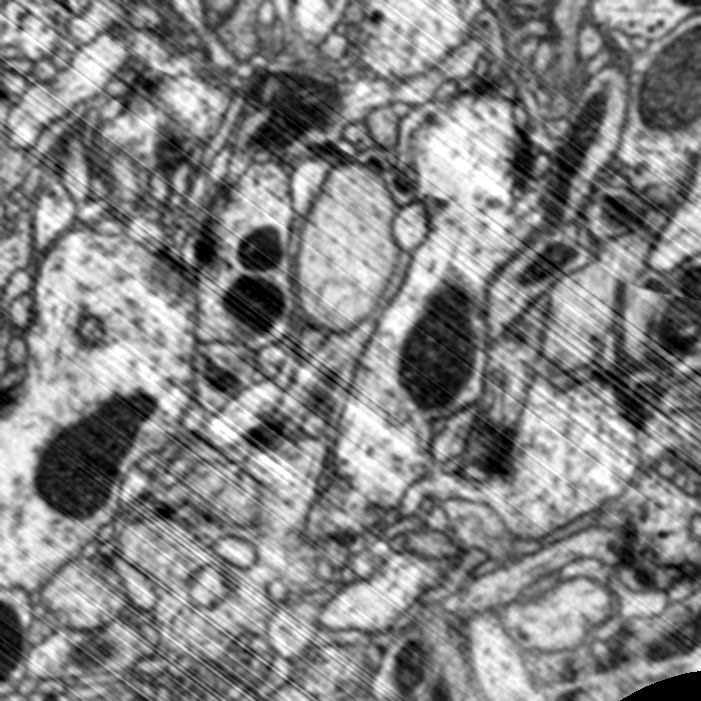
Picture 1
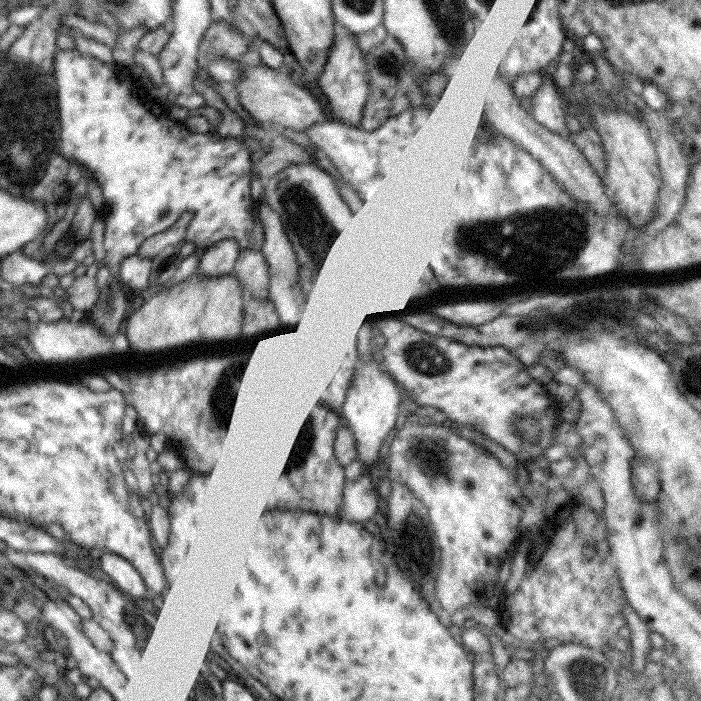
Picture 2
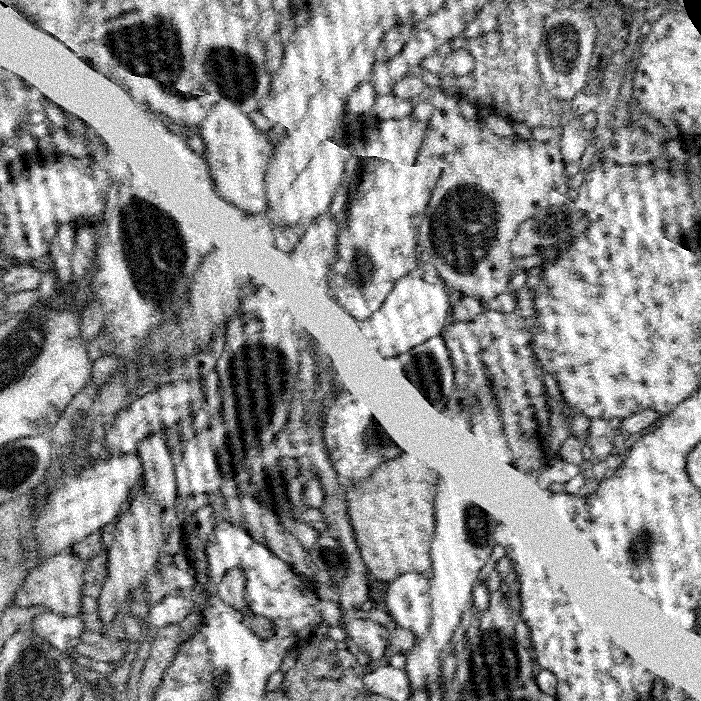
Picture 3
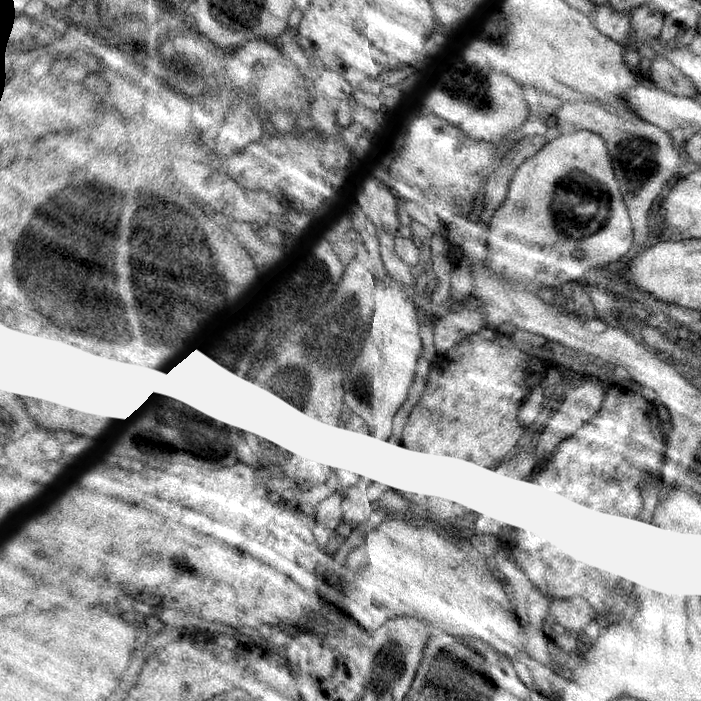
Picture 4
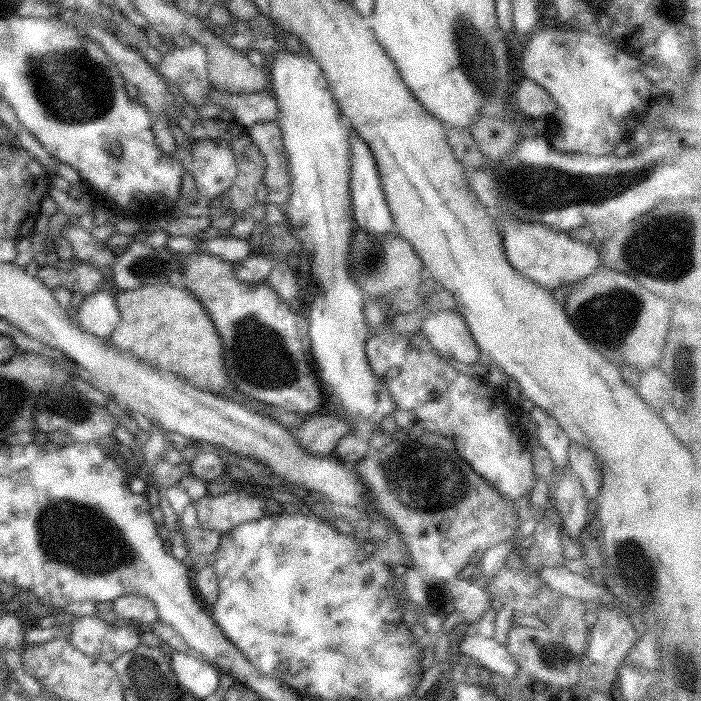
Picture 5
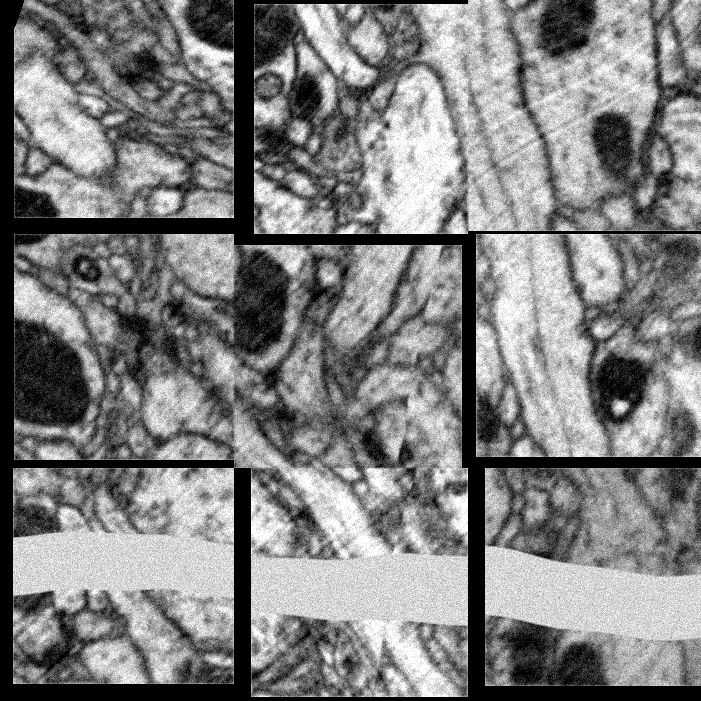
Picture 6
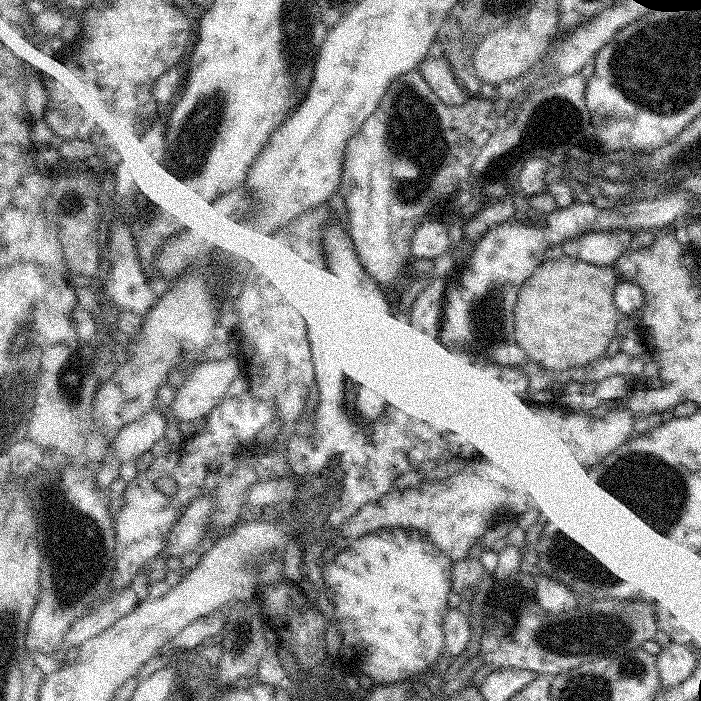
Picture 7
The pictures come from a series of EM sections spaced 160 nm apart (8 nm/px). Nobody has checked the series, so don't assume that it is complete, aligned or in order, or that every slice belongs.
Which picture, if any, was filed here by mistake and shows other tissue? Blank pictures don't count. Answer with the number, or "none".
4

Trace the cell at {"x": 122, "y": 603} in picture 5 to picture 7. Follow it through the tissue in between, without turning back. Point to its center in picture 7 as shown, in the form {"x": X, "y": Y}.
{"x": 554, "y": 597}

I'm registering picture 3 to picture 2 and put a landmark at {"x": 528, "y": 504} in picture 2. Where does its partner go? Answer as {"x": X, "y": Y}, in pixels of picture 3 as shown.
{"x": 448, "y": 127}

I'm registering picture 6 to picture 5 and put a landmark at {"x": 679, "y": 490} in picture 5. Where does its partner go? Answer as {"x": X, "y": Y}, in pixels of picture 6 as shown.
{"x": 650, "y": 551}

